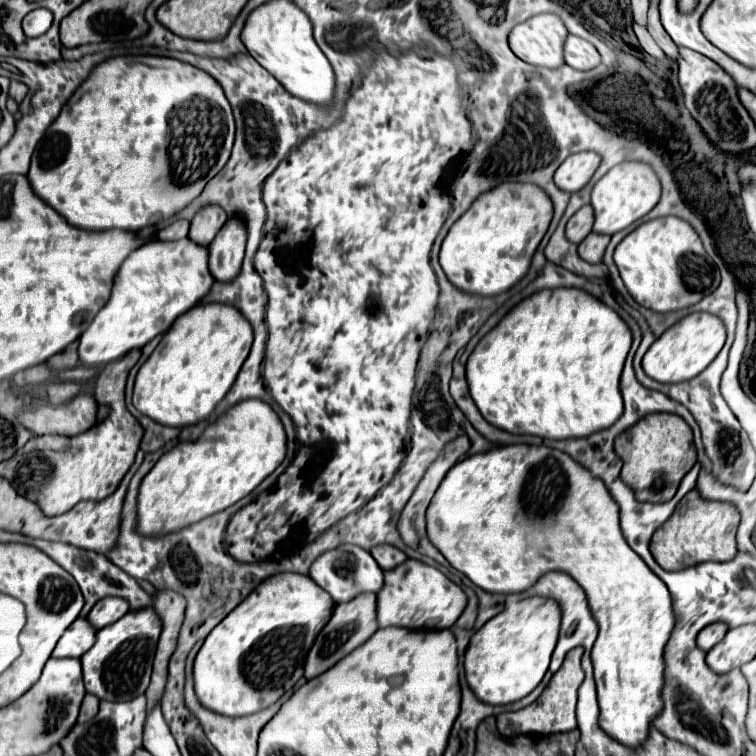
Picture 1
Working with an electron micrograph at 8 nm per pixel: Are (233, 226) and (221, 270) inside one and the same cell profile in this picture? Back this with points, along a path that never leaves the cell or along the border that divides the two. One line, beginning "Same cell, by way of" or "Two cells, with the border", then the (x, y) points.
Same cell, by way of (226, 265)

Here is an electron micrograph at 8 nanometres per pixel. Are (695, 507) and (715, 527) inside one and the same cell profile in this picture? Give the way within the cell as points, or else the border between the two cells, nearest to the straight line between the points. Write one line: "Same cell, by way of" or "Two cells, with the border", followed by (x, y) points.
Same cell, by way of (718, 524)

